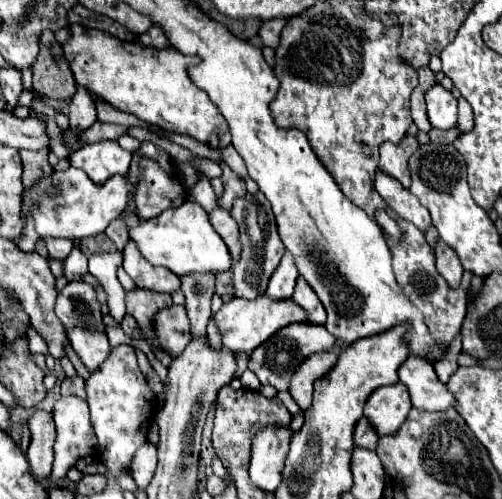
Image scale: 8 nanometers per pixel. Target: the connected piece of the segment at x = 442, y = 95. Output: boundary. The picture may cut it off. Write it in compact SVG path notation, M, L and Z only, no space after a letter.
M434 84L426 92L426 106L428 106L430 124L434 128L448 130L456 126L456 112L458 112L456 98L452 96L452 92L444 90L440 84Z

